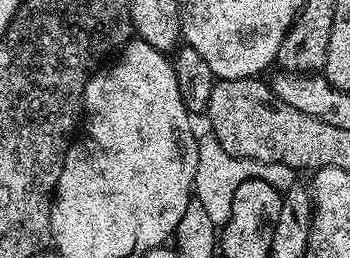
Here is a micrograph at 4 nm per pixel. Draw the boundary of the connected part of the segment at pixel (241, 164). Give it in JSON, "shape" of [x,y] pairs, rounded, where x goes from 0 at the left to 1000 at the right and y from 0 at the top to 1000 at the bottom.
{"shape":[[[583,512],[569,523],[563,589],[563,659],[554,694],[554,767],[577,787],[606,860],[631,876],[660,837],[671,729],[694,694],[737,694],[766,705],[797,744],[817,744],[851,698],[849,663],[809,632],[743,632],[734,620],[686,616],[657,601],[609,516]]]}

